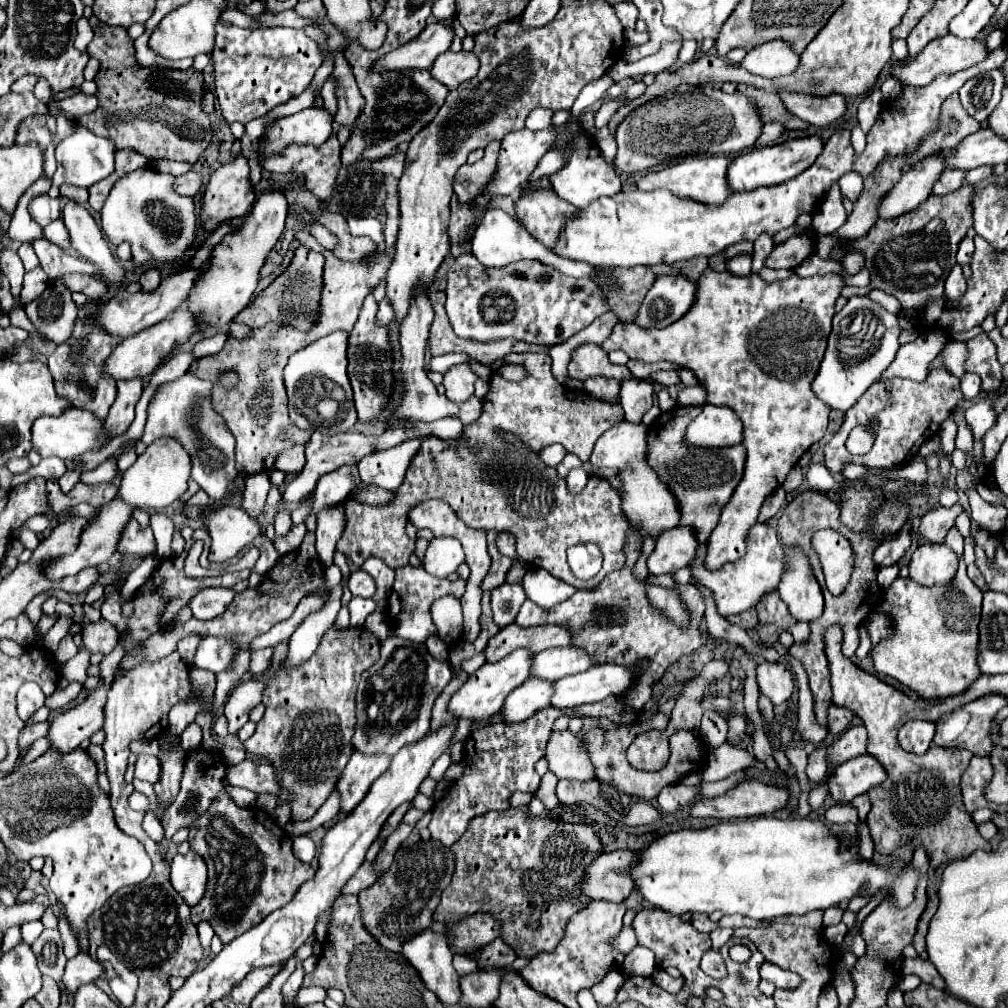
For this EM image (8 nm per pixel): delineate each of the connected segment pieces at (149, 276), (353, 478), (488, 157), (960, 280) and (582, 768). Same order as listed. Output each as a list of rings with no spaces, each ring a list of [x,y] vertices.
[[[149,270],[149,272],[143,272],[141,278],[139,278],[139,284],[141,284],[141,290],[143,292],[153,292],[157,290],[161,278],[159,278],[159,272],[157,270]]]
[[[349,464],[341,466],[339,470],[333,470],[333,472],[321,476],[311,494],[313,514],[307,518],[307,528],[313,532],[315,522],[317,522],[317,514],[325,506],[333,506],[333,504],[343,502],[359,482],[361,482],[361,478],[359,478],[359,470],[355,464],[353,466],[349,466]]]
[[[491,142],[485,148],[485,156],[475,164],[463,164],[453,180],[453,192],[459,202],[471,202],[477,194],[483,192],[491,180],[499,156],[499,142]]]
[[[955,264],[951,274],[945,280],[945,296],[947,296],[947,300],[957,300],[959,296],[963,296],[965,290],[967,290],[967,280],[963,276],[961,266]]]
[[[569,730],[553,732],[545,758],[549,760],[549,770],[557,778],[571,778],[581,782],[595,780],[595,766],[583,748],[581,734],[573,734]]]

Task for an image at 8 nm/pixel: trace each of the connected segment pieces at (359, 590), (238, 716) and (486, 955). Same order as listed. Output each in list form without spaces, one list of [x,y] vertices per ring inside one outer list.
[[[355,570],[349,578],[349,590],[353,596],[371,598],[375,594],[375,582],[371,580],[371,576],[367,576],[367,572]]]
[[[247,680],[241,682],[229,696],[225,704],[225,716],[229,720],[229,734],[237,736],[239,728],[249,720],[249,712],[261,702],[263,694],[263,682]]]
[[[495,938],[491,944],[487,944],[481,950],[481,954],[477,958],[477,964],[479,964],[479,968],[485,968],[485,970],[503,968],[503,966],[511,964],[515,958],[517,958],[515,950],[511,946],[507,946],[507,944],[503,944],[501,938]]]

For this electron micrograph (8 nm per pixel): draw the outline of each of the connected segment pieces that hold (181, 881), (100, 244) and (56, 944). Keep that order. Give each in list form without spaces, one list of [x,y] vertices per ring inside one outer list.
[[[193,850],[185,856],[177,854],[171,862],[171,884],[189,906],[199,904],[207,884],[205,860]]]
[[[69,200],[61,210],[61,220],[69,232],[73,250],[79,256],[95,262],[95,266],[101,268],[101,276],[105,282],[119,286],[125,272],[119,266],[119,260],[111,254],[109,242],[105,240],[101,228],[95,224],[87,208]]]
[[[45,928],[41,936],[33,942],[33,952],[37,956],[37,964],[41,974],[51,976],[55,982],[61,982],[63,968],[65,968],[65,954],[59,928]]]

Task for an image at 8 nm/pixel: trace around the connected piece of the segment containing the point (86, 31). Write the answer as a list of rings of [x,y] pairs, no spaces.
[[[81,18],[81,20],[77,22],[77,38],[75,38],[75,48],[83,52],[83,50],[89,46],[91,38],[93,38],[93,30],[91,30],[91,26],[89,26],[89,20],[87,20],[87,18]]]

